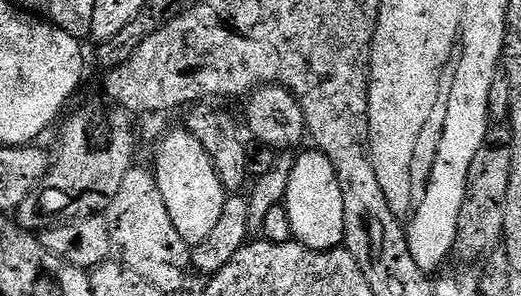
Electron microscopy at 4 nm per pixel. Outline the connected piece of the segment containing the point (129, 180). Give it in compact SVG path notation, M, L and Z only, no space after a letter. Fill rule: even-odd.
M134 168L123 176L123 188L111 207L113 245L120 261L149 278L165 280L170 277L169 266L175 264L175 276L181 276L191 266L191 246L175 228L161 194L154 171ZM121 253L121 254L120 254Z

